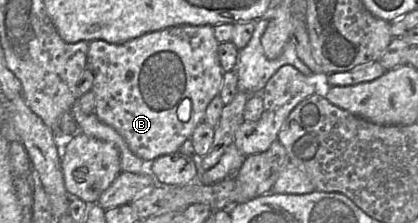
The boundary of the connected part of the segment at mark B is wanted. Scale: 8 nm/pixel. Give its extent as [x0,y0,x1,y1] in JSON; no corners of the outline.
[86,25,225,161]

